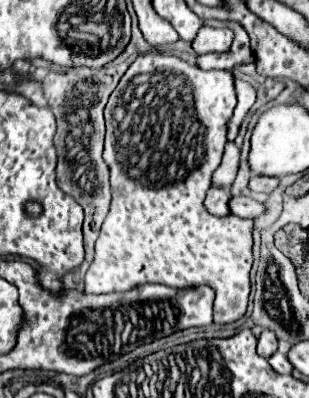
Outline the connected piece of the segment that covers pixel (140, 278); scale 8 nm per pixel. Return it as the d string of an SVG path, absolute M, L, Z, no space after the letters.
M164 54L138 56L128 70L132 72L132 80L128 84L120 80L104 108L106 140L102 158L110 168L112 206L96 242L94 262L86 272L86 292L124 292L147 283L168 284L172 288L208 284L215 291L214 322L236 322L244 316L250 294L254 224L232 214L214 218L204 212L210 176L220 164L226 144L226 124L236 106L234 76L230 72L204 72L176 56Z

